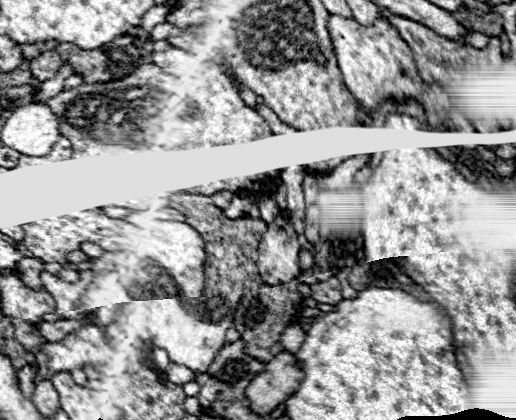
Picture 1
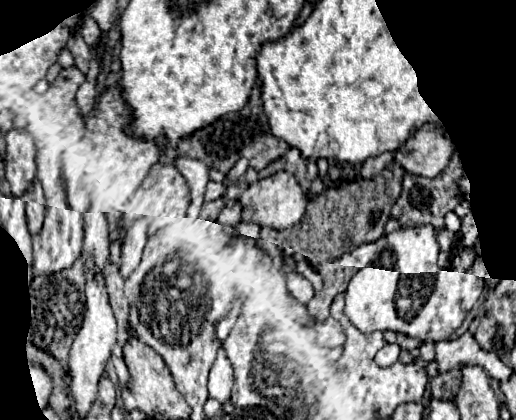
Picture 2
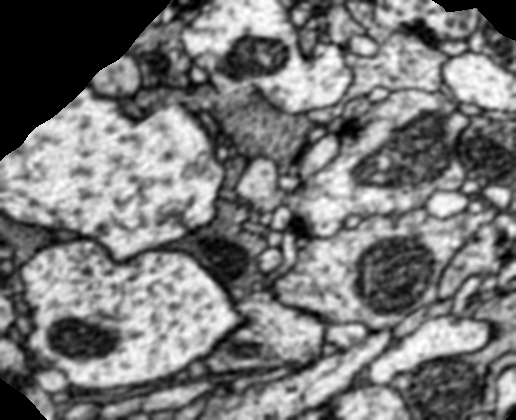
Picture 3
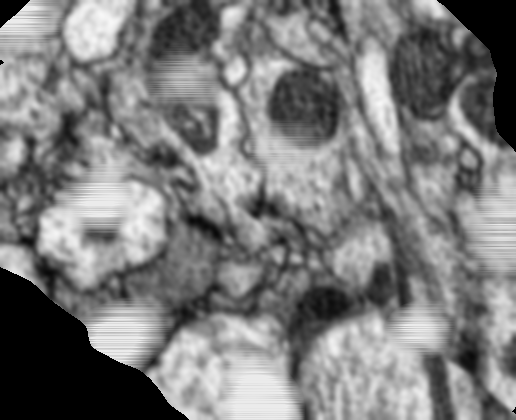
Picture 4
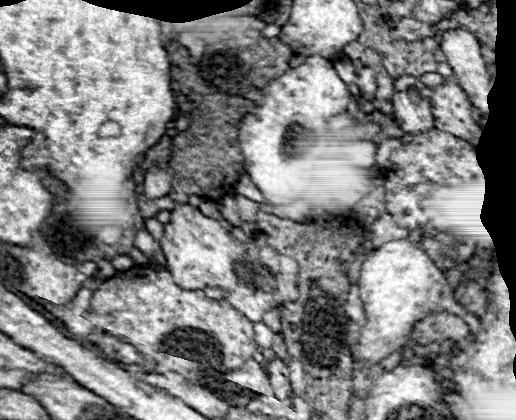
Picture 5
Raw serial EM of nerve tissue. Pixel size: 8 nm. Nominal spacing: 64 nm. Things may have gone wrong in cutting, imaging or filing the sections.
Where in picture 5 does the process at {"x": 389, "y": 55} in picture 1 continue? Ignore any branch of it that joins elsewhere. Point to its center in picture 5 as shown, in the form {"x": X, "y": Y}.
{"x": 35, "y": 275}

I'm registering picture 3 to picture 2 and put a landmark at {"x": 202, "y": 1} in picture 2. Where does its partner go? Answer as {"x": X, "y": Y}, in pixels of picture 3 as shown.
{"x": 102, "y": 327}

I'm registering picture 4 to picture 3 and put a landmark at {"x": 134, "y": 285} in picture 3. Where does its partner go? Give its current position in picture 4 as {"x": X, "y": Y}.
{"x": 328, "y": 395}

